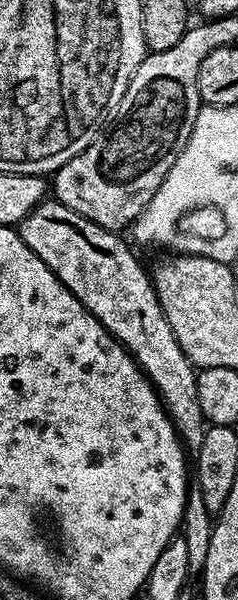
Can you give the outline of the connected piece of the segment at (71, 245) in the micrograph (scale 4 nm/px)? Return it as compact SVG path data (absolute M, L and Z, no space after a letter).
M55 200L39 202L20 221L18 233L21 240L32 249L34 256L43 260L46 268L50 268L50 272L58 276L60 283L128 349L144 375L156 387L156 393L160 395L168 417L176 425L176 433L180 435L181 442L189 451L195 452L202 444L202 436L206 429L202 407L198 404L197 367L193 366L186 352L182 352L178 340L174 340L174 332L162 312L162 304L158 300L155 288L152 287L149 271L146 266L144 270L143 264L136 259L135 252L120 239L123 237L86 220L86 216L78 216L78 212L66 208Z

